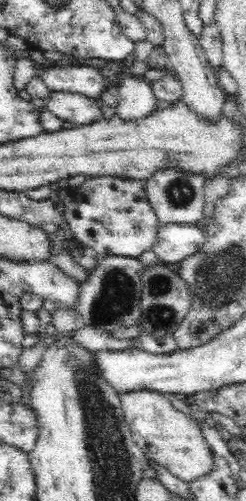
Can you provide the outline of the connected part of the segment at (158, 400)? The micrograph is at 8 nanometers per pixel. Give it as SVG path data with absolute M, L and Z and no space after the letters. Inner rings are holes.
M139 389L122 392L120 402L136 445L149 460L165 466L177 478L187 482L212 471L212 454L200 433L197 421L176 409L170 403L170 396L155 390Z

